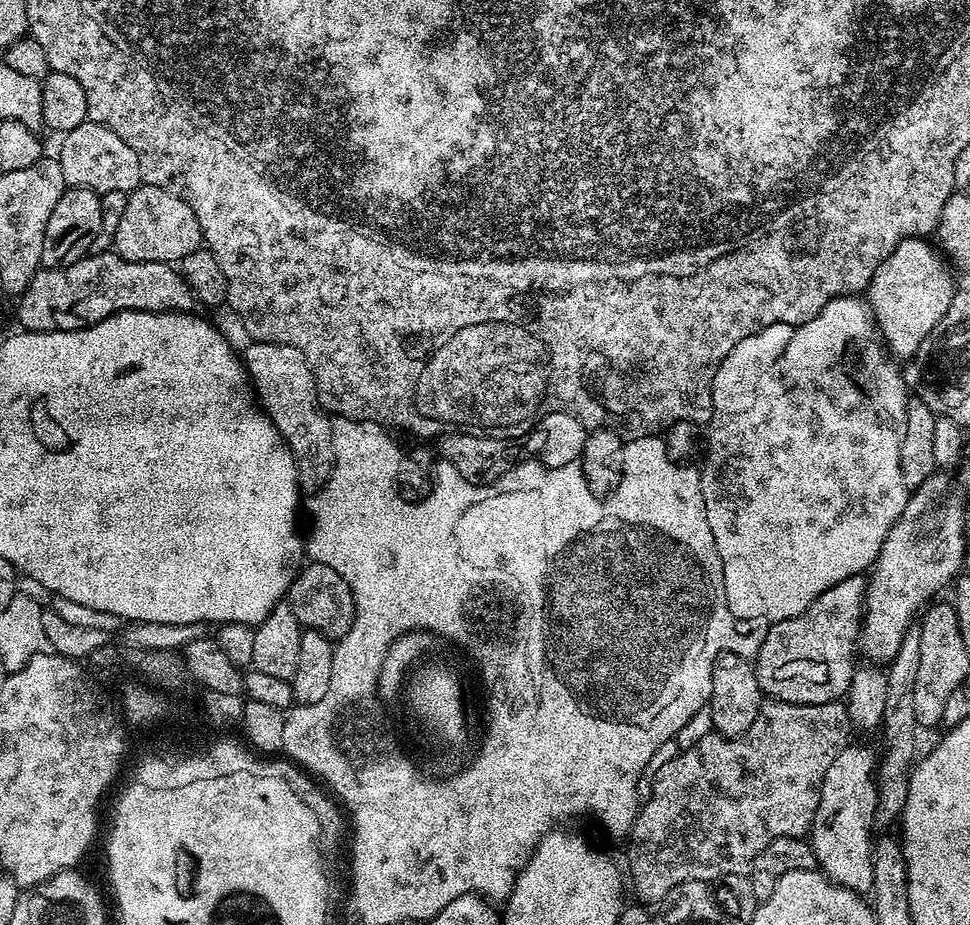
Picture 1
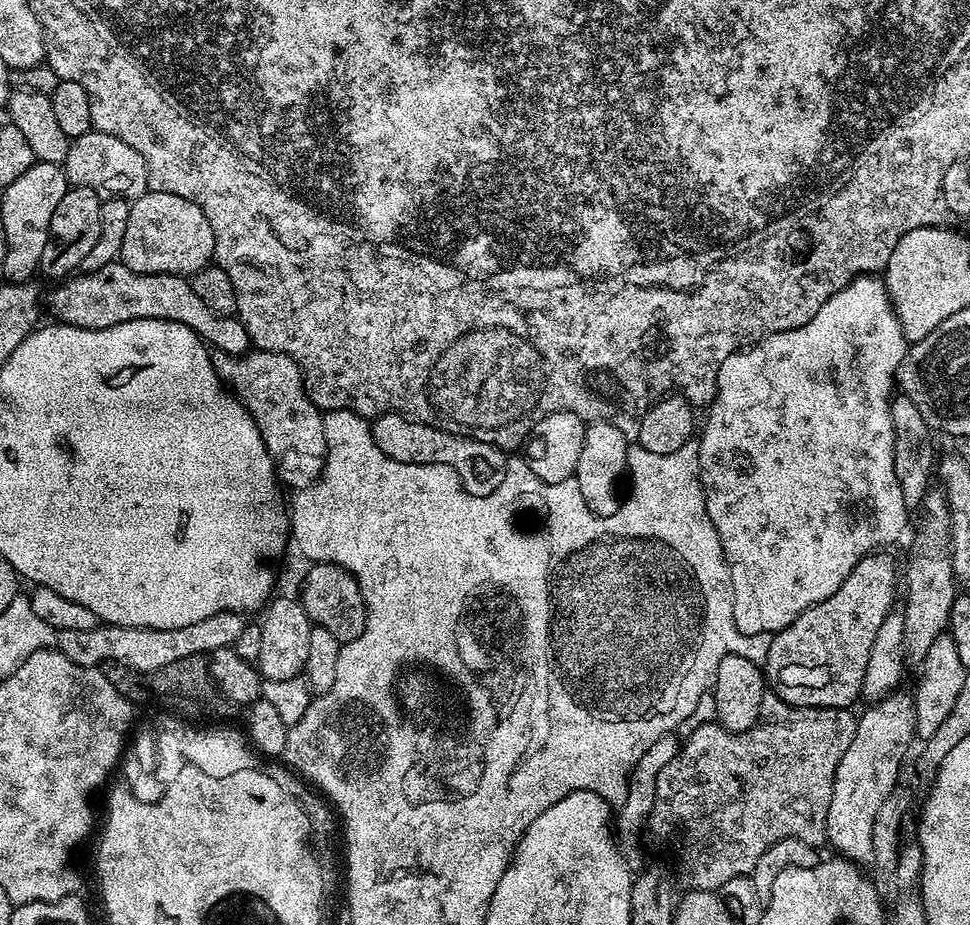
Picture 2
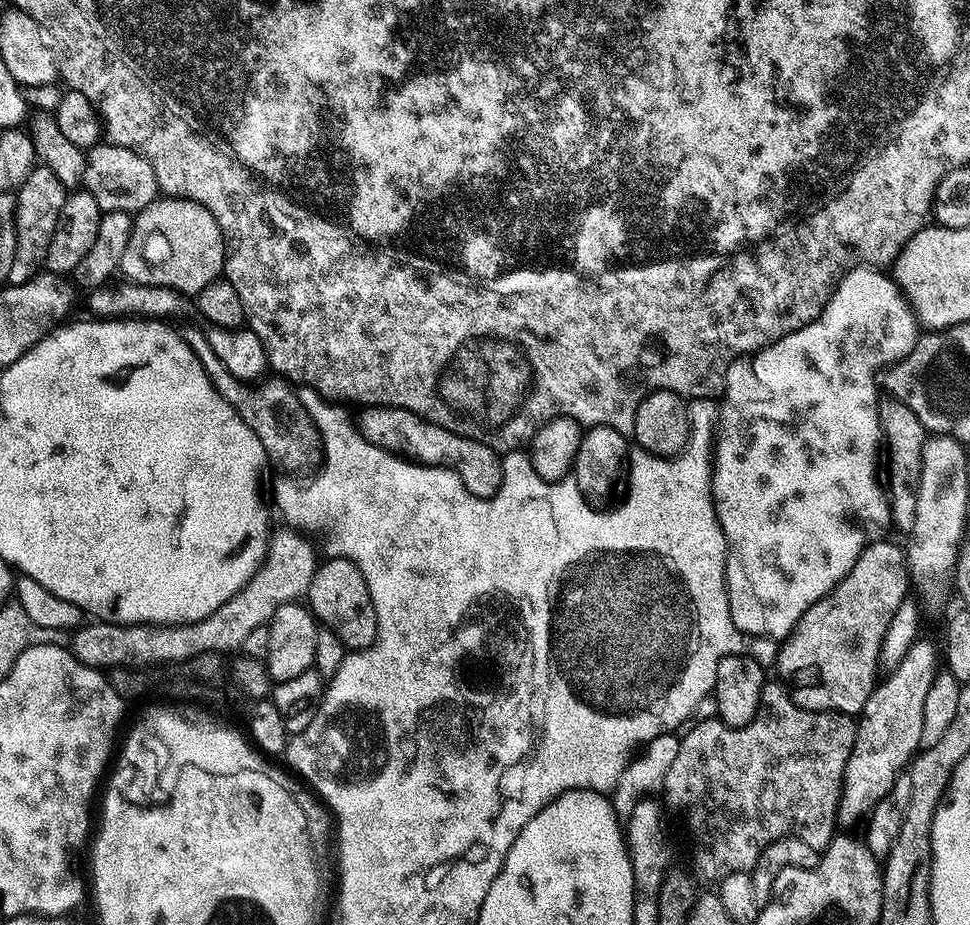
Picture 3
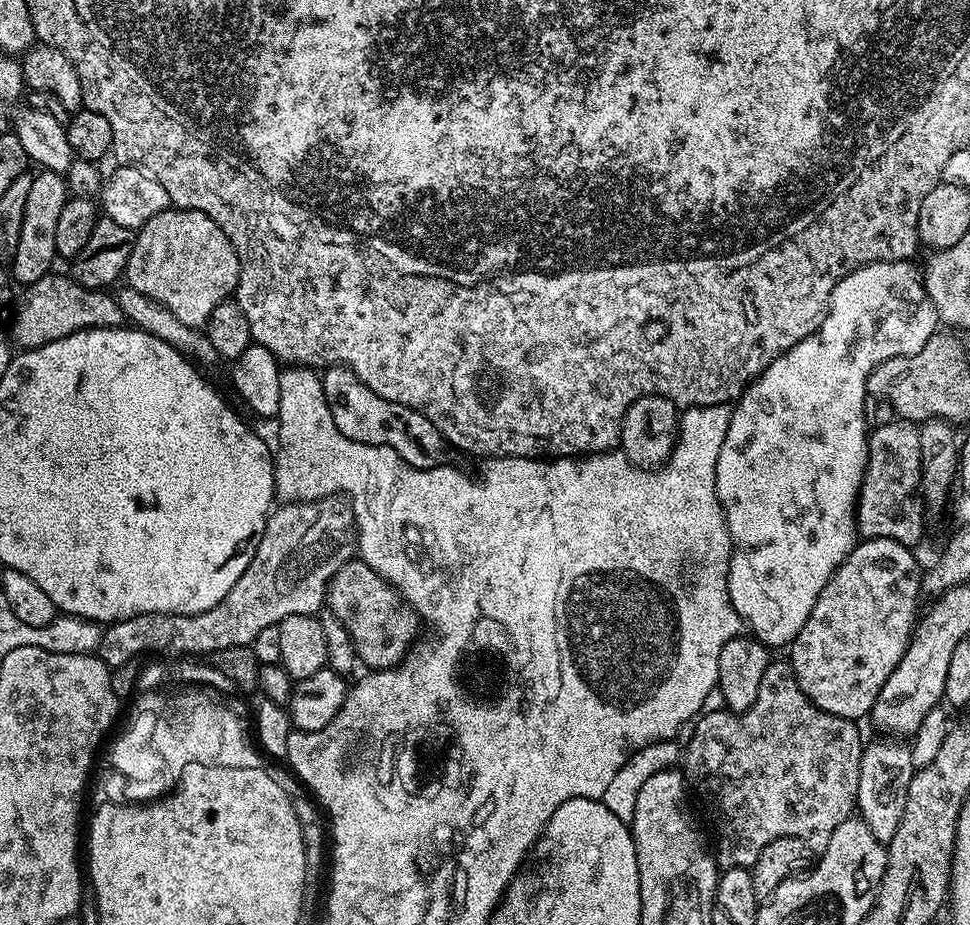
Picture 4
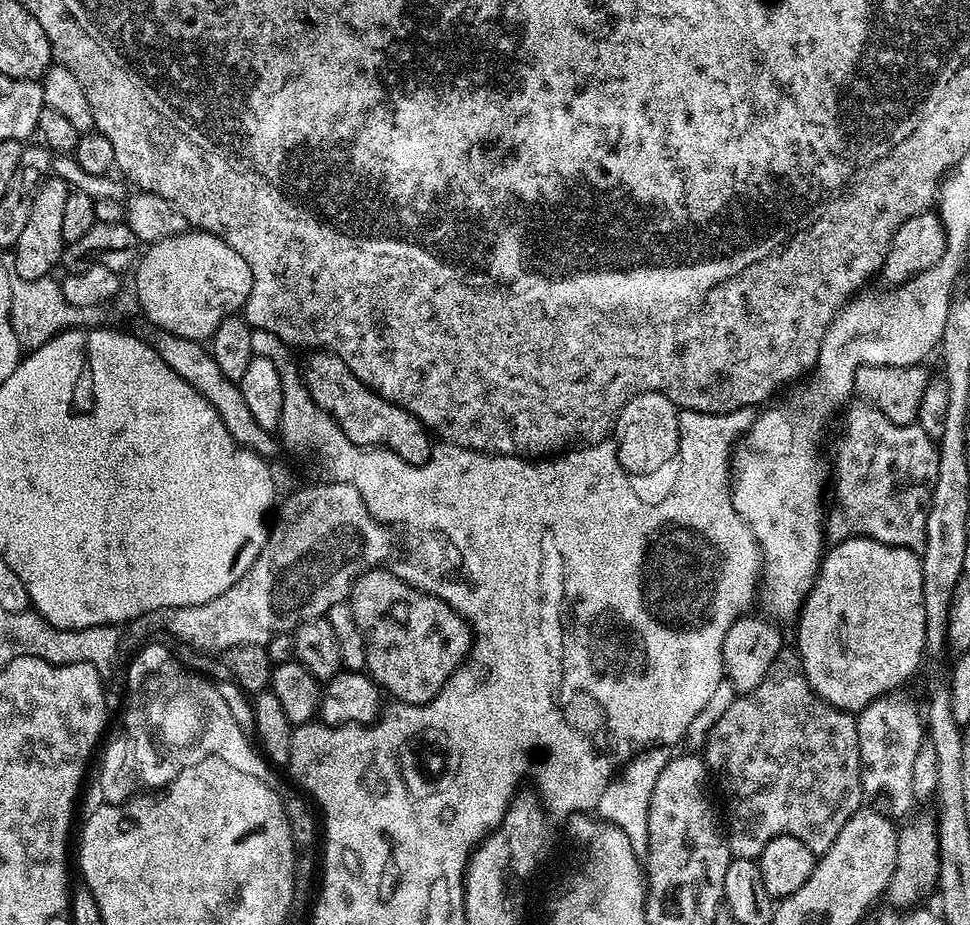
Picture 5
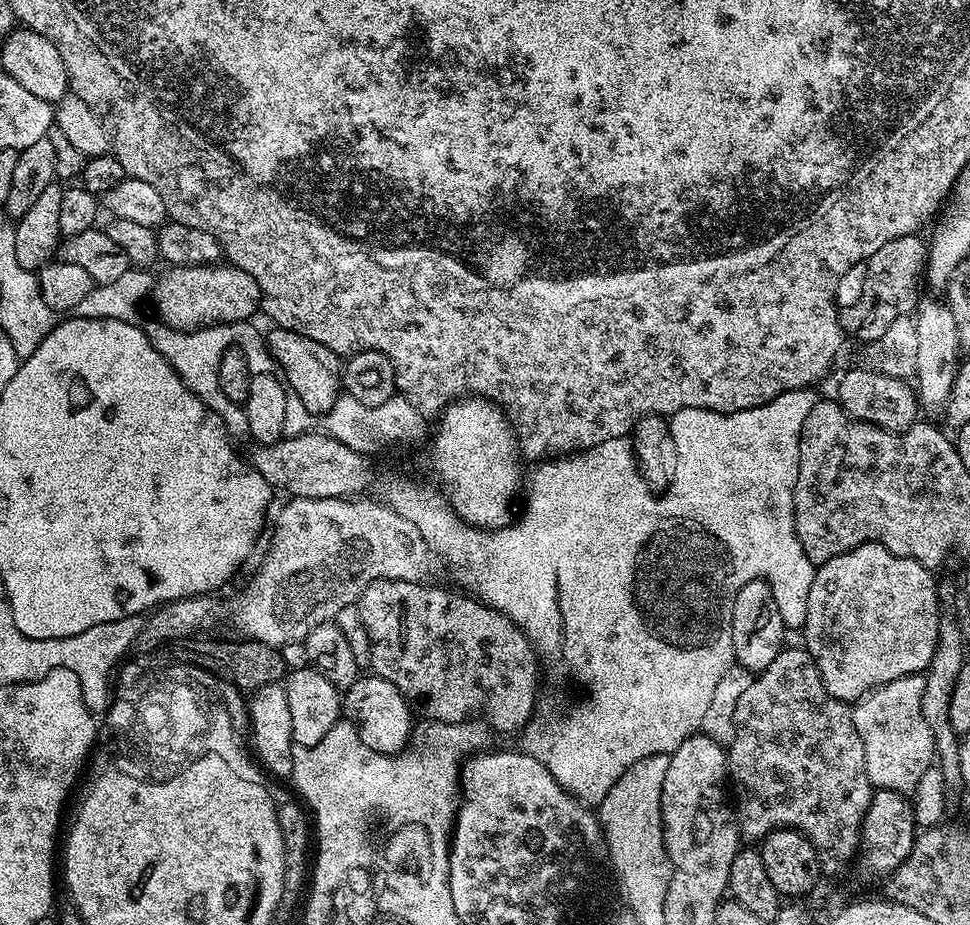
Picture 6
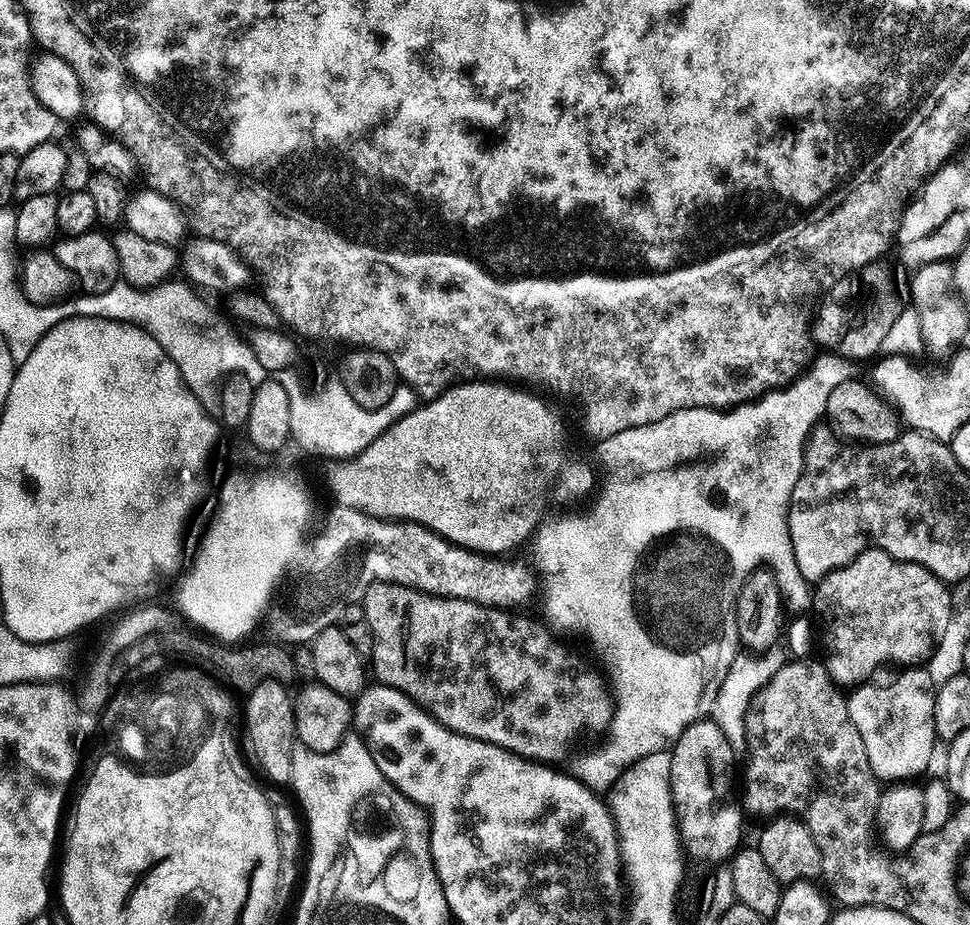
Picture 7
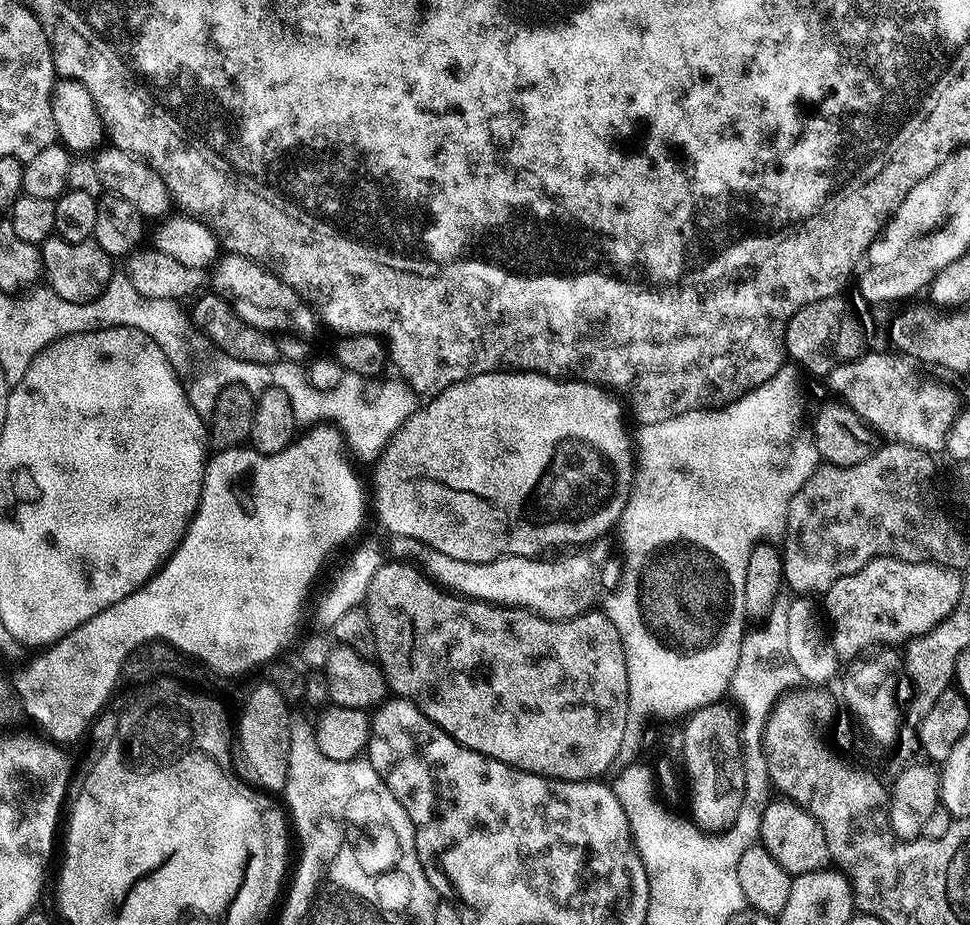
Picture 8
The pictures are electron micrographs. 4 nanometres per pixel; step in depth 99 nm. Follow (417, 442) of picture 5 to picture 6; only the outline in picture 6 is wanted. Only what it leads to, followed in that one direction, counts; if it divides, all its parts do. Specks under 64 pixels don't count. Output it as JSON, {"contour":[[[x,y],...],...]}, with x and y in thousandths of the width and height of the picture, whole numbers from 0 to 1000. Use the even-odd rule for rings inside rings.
{"contour":[[[288,352],[277,356],[277,359],[274,359],[276,381],[287,395],[300,427],[309,431],[309,437],[315,444],[337,448],[353,426],[351,384],[340,378],[340,374],[332,374],[332,370],[315,365],[315,361],[307,361],[303,357],[295,357]]]}

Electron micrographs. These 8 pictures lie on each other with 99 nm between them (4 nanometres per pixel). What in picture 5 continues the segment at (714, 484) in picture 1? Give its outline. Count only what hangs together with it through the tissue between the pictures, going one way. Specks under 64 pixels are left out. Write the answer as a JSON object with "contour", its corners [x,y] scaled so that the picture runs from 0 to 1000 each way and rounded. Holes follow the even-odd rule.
{"contour":[[[965,286],[959,291],[961,294],[957,291],[948,294],[957,307],[941,298],[938,303],[944,311],[961,311],[961,329],[957,329],[957,324],[940,329],[940,320],[936,320],[932,342],[928,342],[928,333],[924,333],[928,316],[922,309],[911,314],[913,316],[891,314],[875,323],[847,365],[841,397],[835,406],[837,412],[833,415],[833,434],[825,450],[808,441],[789,440],[789,445],[776,453],[756,488],[755,546],[765,564],[773,569],[784,591],[786,644],[788,640],[797,667],[820,667],[824,663],[852,596],[852,524],[856,515],[849,511],[841,490],[845,480],[845,454],[852,453],[861,441],[869,442],[879,431],[882,402],[889,396],[953,391],[960,381],[962,384],[966,379],[975,343],[973,311],[969,311],[969,324],[965,324],[965,303],[973,307],[973,298],[965,294]]]}

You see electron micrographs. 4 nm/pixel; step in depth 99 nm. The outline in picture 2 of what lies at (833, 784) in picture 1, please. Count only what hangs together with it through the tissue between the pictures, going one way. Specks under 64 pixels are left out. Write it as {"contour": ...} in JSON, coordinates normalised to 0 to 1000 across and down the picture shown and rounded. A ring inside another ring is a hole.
{"contour":[[[925,746],[909,758],[895,763],[891,771],[886,771],[880,789],[880,802],[868,815],[868,824],[864,824],[864,832],[860,837],[860,858],[856,863],[856,876],[852,880],[852,908],[863,917],[865,924],[884,935],[898,935],[902,931],[901,923],[901,889],[905,884],[905,876],[909,876],[909,867],[918,863],[918,858],[926,851],[924,843],[928,839],[928,821],[932,817],[932,808],[944,796],[944,777],[940,752]]]}

